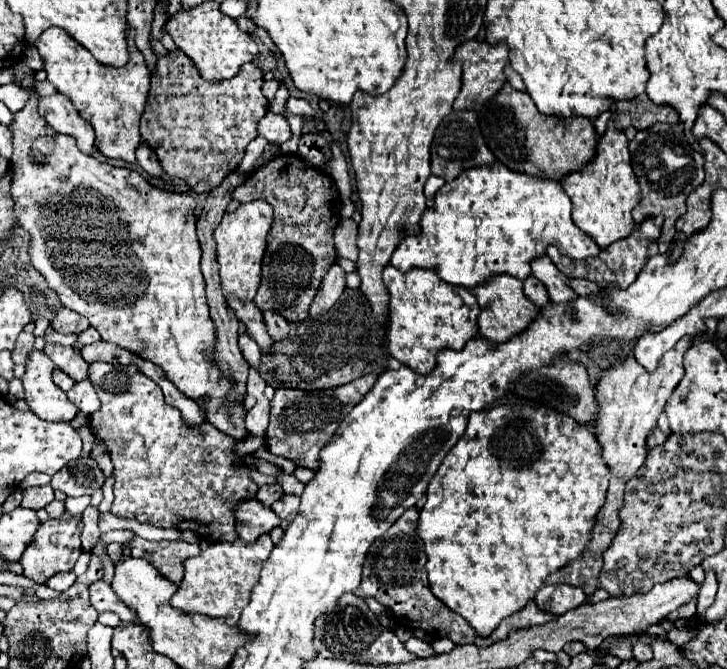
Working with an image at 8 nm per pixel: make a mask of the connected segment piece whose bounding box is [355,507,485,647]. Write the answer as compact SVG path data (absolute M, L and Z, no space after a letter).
M407 509L385 533L381 539L373 541L369 547L367 559L363 563L363 577L361 585L355 589L359 597L373 597L387 609L391 609L393 617L407 629L423 629L431 637L449 637L455 645L465 645L473 643L477 647L485 647L485 639L479 637L473 629L469 629L467 621L449 611L437 597L433 597L429 583L427 583L427 573L425 573L425 563L427 555L421 543L421 537L417 535L417 521L419 521L419 509Z

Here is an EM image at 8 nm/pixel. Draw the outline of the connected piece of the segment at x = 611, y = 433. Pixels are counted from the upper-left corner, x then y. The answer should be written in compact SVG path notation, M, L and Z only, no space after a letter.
M683 337L681 343L677 343L669 353L665 353L653 373L649 373L645 367L637 365L633 355L627 355L625 359L619 359L613 367L605 369L595 393L599 399L599 419L595 425L597 441L603 447L603 459L607 461L611 469L611 483L607 491L607 501L603 509L597 515L597 525L593 529L593 541L589 549L575 561L569 562L566 566L551 575L547 583L569 583L573 587L581 587L587 597L593 595L593 591L599 589L599 573L603 567L603 551L611 545L621 521L619 521L619 509L623 505L623 493L625 483L641 469L647 457L647 435L657 425L659 415L663 413L673 389L679 385L683 377L683 355L693 345L693 337Z

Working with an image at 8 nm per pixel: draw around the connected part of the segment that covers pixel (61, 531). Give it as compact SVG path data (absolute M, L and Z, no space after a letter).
M67 497L65 499L65 513L59 519L49 519L45 523L39 525L33 541L29 543L29 547L25 549L23 557L21 557L21 565L23 565L23 575L29 577L35 583L45 583L49 577L61 573L61 571L71 571L75 561L81 555L81 539L79 539L79 521L81 521L81 513L85 511L85 507L91 503L91 497Z

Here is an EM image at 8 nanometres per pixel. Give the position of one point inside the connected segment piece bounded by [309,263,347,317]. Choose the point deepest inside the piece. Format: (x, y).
(332, 285)

